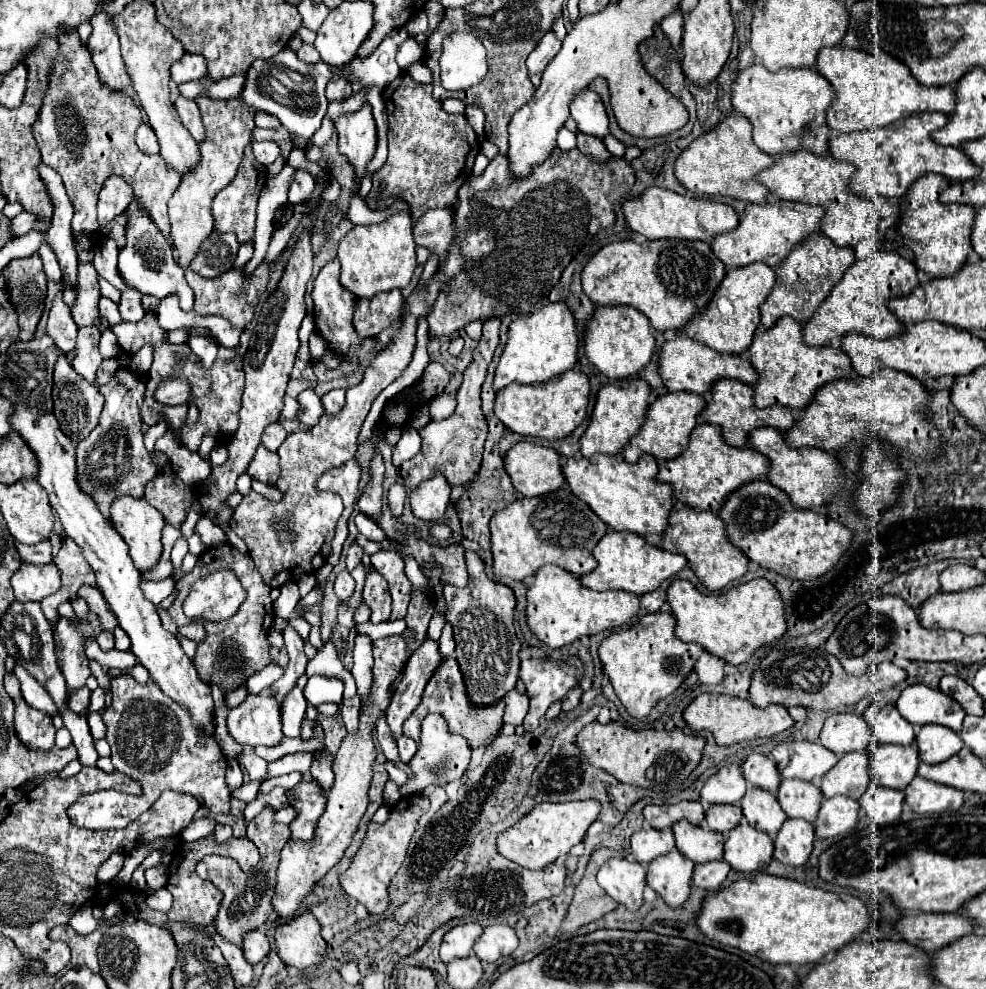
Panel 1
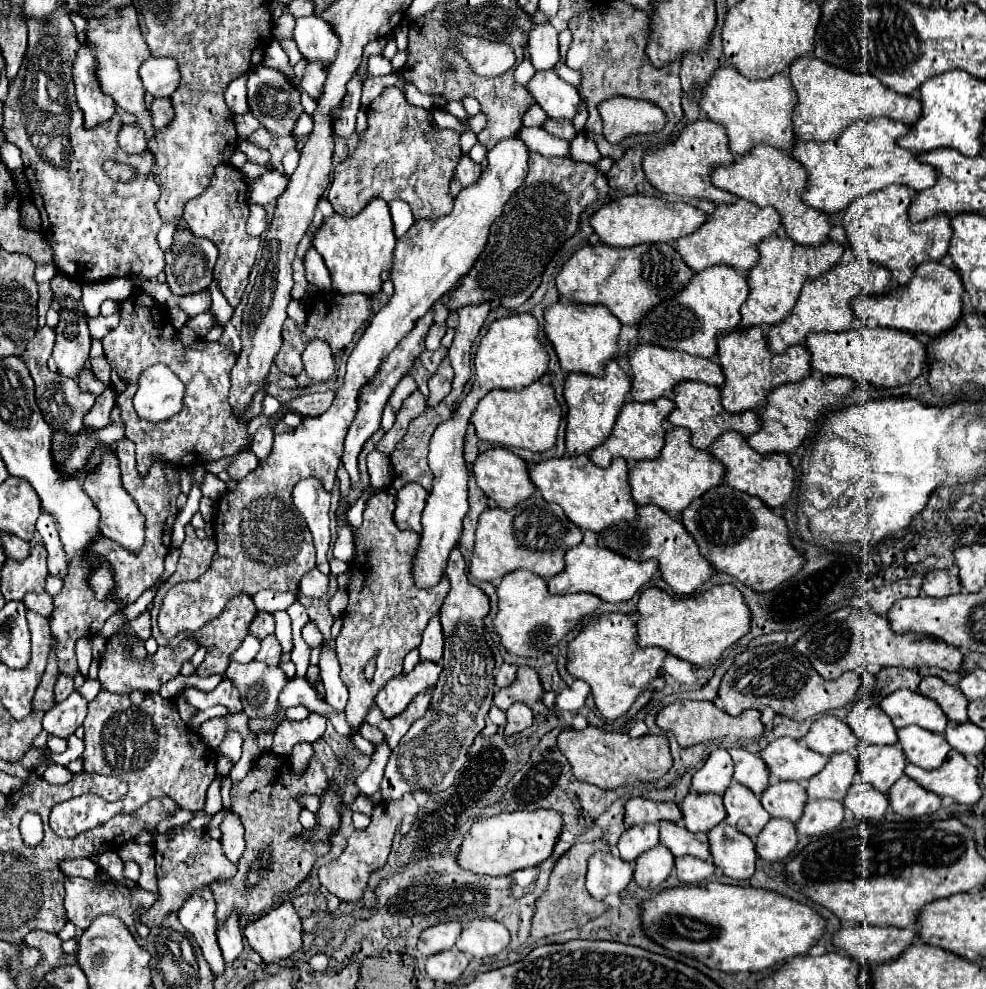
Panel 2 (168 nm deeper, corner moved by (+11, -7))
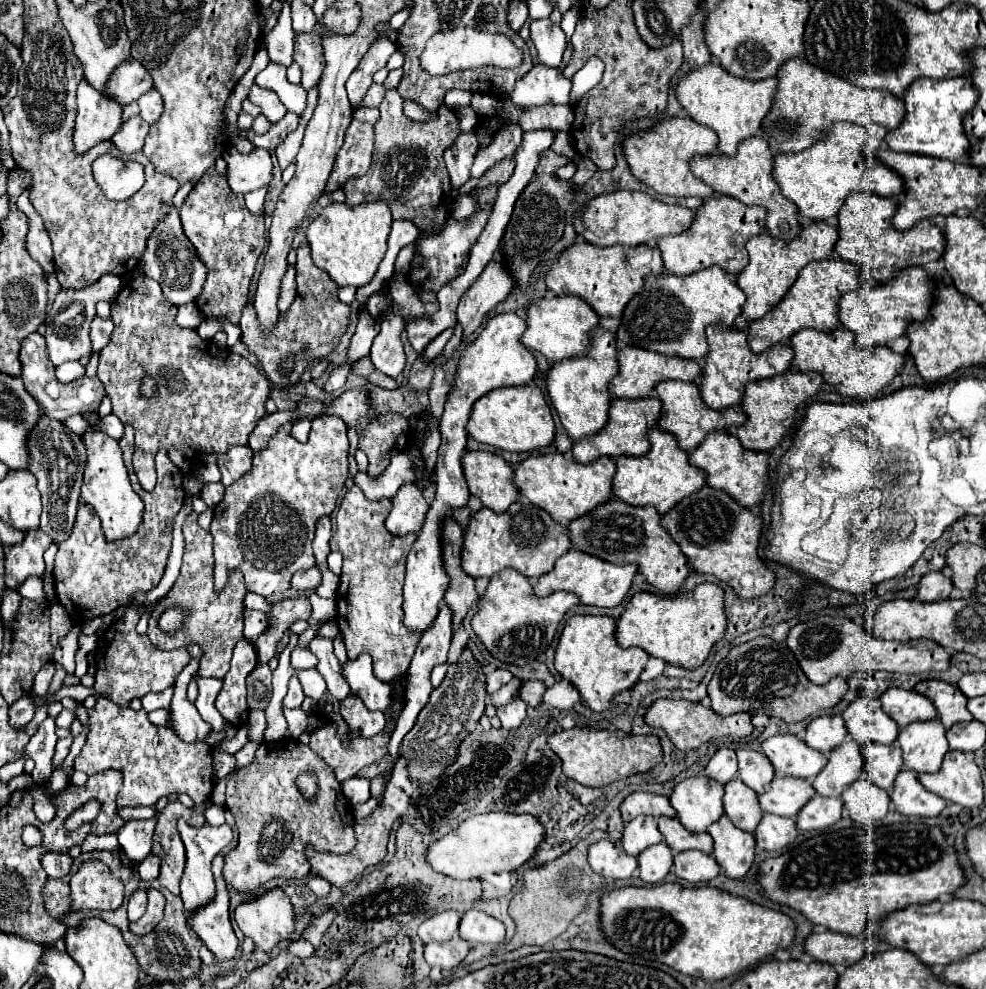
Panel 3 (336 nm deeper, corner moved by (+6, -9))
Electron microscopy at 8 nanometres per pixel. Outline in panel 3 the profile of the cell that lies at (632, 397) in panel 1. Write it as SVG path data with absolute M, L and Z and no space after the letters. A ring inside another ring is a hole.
M597 327L593 331L593 345L585 357L573 357L565 359L563 363L555 363L547 375L547 389L549 397L557 409L557 415L569 433L573 441L579 441L583 437L591 437L601 431L601 427L607 425L609 407L611 407L611 393L609 383L619 373L619 361L617 361L617 347L615 347L615 335L609 333L603 327Z

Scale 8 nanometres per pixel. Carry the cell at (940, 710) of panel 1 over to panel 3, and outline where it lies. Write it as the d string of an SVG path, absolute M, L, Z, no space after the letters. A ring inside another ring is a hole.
M891 687L881 695L881 705L899 727L905 727L915 721L937 719L937 709L933 707L933 703L929 703L929 699L925 699L917 691Z

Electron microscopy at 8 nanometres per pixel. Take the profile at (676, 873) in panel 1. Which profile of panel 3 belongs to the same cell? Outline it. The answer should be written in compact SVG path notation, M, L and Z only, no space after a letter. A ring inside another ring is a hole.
M665 841L651 845L649 849L645 849L639 857L639 877L645 883L659 883L671 869L673 865L673 853L669 849L669 845Z

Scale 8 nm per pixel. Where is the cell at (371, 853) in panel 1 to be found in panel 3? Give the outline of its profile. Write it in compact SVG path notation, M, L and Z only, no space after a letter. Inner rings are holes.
M387 785L387 791L381 799L381 803L377 805L377 809L363 821L357 821L355 823L355 835L357 835L357 845L349 851L349 853L343 853L343 855L335 855L335 853L317 853L317 851L307 851L309 855L309 861L313 865L313 869L323 877L327 879L331 885L335 887L347 887L351 881L355 881L363 871L365 867L369 865L377 865L385 859L387 855L387 843L389 843L389 833L391 833L391 827L393 823L405 815L409 809L409 795L395 787L395 785Z

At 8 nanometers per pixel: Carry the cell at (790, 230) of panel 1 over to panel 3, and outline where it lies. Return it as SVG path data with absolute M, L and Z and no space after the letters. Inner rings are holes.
M725 195L711 197L703 201L703 205L695 211L695 219L689 231L659 239L657 247L661 249L661 257L665 259L665 269L671 271L673 275L691 275L705 267L719 265L731 275L739 275L749 261L745 245L751 237L765 231L765 219L767 219L765 207L745 205Z

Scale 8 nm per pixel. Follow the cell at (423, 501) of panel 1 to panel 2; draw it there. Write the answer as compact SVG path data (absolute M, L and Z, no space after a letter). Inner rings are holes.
M408 483L404 485L398 493L396 493L396 511L394 511L394 523L400 529L410 529L420 533L422 525L420 525L420 517L422 517L422 509L426 503L428 491L416 483Z

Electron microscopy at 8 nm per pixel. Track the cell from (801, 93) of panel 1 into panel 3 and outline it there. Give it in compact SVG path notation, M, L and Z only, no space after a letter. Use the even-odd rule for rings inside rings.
M709 63L679 81L677 99L691 119L701 125L711 127L719 135L719 151L725 155L735 155L737 145L749 137L759 137L763 119L773 107L773 97L777 93L777 79L769 77L765 81L747 81L727 73L721 65Z

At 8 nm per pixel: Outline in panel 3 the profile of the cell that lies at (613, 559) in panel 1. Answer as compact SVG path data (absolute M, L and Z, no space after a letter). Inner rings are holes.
M571 549L569 553L561 555L553 567L553 571L541 575L535 581L535 595L547 597L553 591L571 591L575 593L581 603L585 605L597 605L597 607L615 607L625 601L625 595L631 589L633 577L639 573L639 567L635 565L613 565L605 559L597 559L593 555L587 555L583 551Z

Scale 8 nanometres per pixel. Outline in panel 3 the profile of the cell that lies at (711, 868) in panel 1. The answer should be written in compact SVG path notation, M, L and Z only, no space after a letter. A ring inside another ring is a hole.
M683 851L675 855L673 871L679 879L689 883L707 883L719 873L719 865L711 855L701 851Z

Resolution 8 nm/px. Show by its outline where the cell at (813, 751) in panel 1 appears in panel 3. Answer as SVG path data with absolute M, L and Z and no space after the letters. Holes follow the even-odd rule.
M775 735L763 741L763 753L775 767L777 777L813 779L827 763L827 755L811 749L795 735Z

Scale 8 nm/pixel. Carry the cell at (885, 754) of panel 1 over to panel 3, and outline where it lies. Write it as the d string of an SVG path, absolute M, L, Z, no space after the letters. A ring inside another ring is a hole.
M867 743L867 745L863 745L863 757L869 763L869 773L871 773L873 783L891 793L893 781L903 767L901 747L897 743L893 743L893 745Z

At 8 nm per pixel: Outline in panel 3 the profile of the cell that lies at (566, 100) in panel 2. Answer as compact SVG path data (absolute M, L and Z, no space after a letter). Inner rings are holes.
M535 65L523 79L517 81L511 101L521 107L535 105L567 105L569 103L571 81L563 75L561 69L549 69Z

